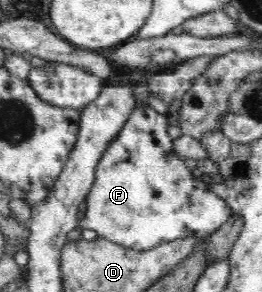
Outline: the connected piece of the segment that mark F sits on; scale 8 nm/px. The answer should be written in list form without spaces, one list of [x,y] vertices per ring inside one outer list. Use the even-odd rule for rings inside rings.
[[[144,104],[144,107],[137,107],[132,111],[127,126],[117,141],[106,149],[104,157],[98,163],[95,182],[85,199],[87,207],[80,229],[94,229],[106,241],[142,252],[152,250],[161,243],[174,242],[178,239],[192,237],[207,239],[231,218],[233,211],[229,203],[202,180],[194,179],[184,160],[178,157],[166,127],[168,117],[156,113],[149,105]]]

